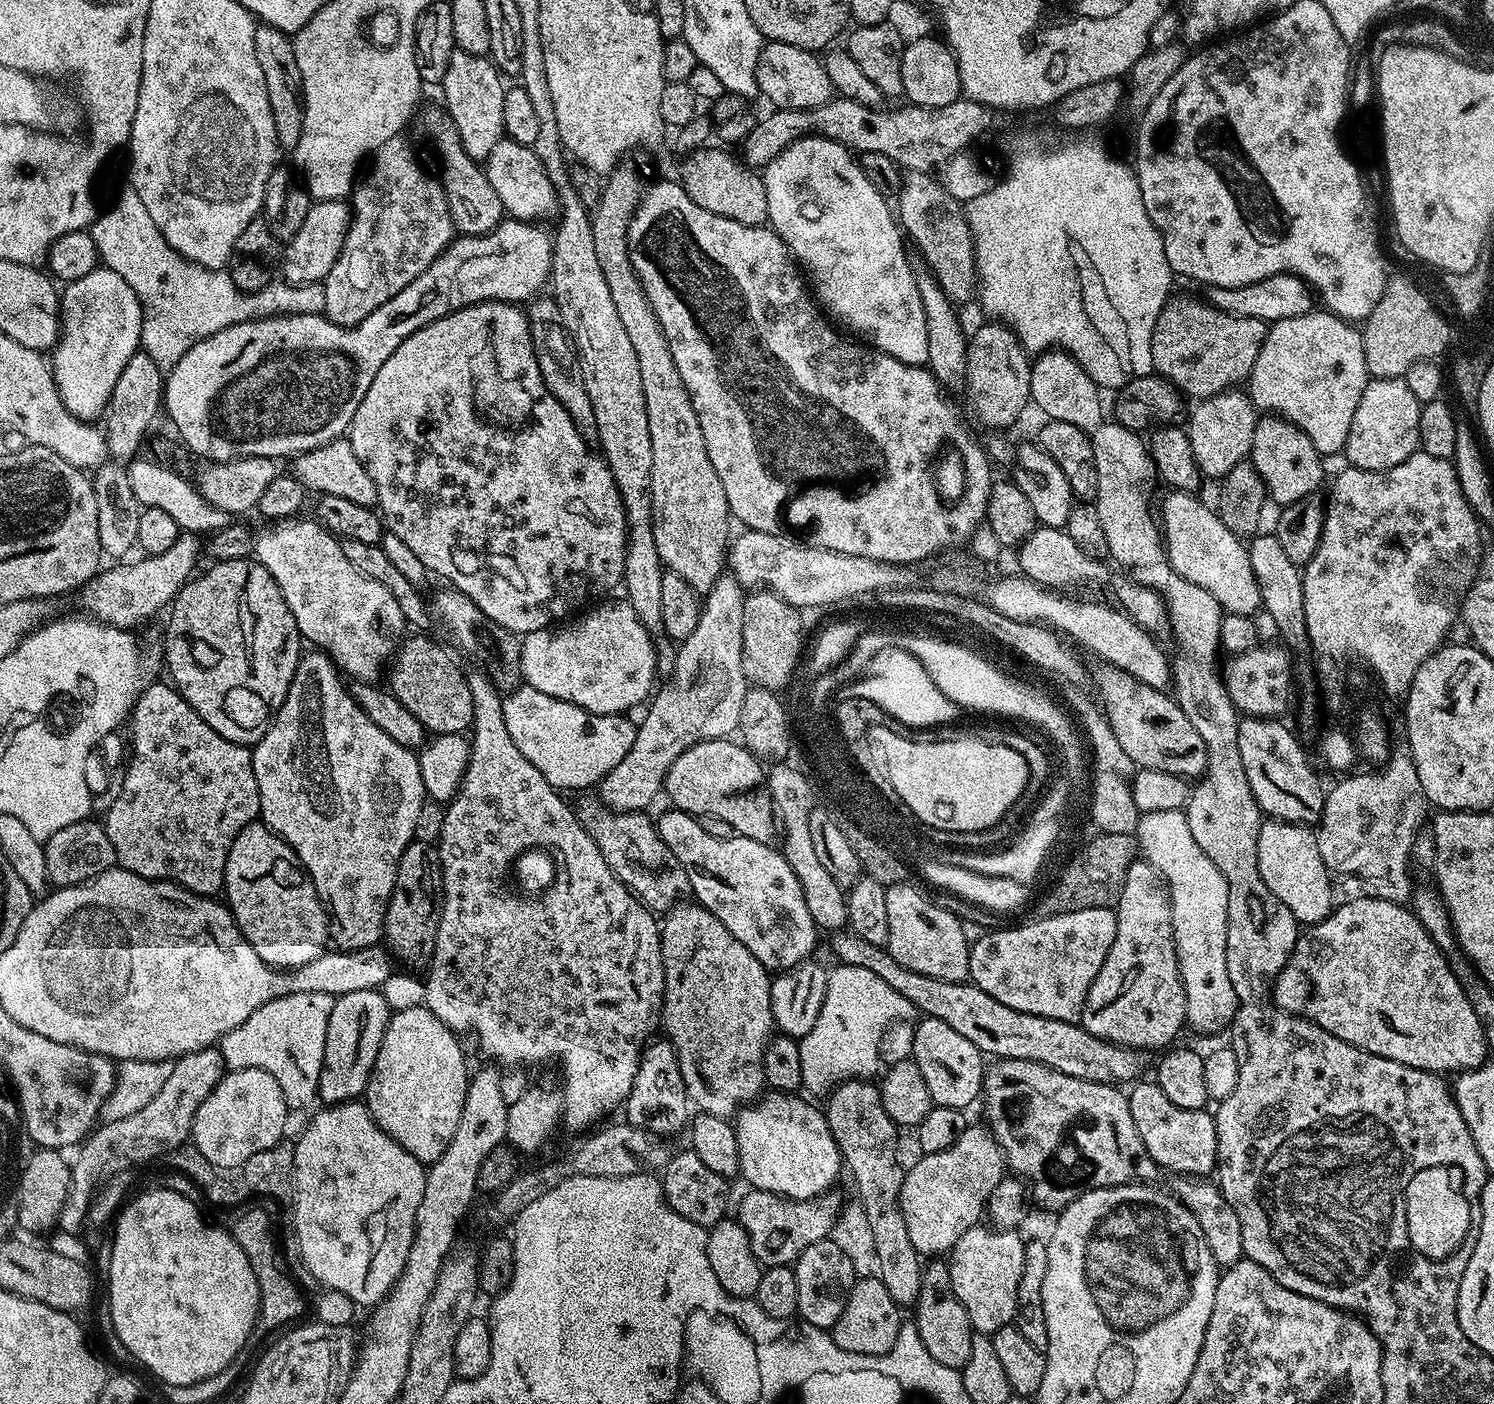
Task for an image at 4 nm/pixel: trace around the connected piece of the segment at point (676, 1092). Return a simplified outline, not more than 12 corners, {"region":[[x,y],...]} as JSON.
{"region":[[653,1039],[640,1054],[627,1123],[669,1138],[690,1120],[676,1052]]}

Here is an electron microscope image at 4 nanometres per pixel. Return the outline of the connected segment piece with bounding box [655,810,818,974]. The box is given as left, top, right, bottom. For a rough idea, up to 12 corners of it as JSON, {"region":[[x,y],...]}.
{"region":[[667,811],[656,832],[691,895],[769,973],[818,929],[783,851],[713,838]]}

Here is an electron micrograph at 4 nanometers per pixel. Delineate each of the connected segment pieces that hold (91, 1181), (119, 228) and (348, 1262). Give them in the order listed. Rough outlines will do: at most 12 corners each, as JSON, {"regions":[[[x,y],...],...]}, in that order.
{"regions":[[[216,1046],[177,1057],[134,1114],[95,1127],[72,1160],[59,1231],[81,1231],[113,1173],[187,1143],[225,1071]],[[130,187],[90,231],[171,372],[247,320],[323,313],[323,283],[243,292],[174,251]],[[367,1103],[294,1140],[294,1239],[375,1306],[406,1266],[426,1165]]]}

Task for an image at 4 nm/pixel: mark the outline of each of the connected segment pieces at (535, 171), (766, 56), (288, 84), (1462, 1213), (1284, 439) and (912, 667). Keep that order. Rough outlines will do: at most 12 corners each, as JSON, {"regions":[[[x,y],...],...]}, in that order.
{"regions":[[[507,138],[484,169],[509,217],[557,209],[553,184],[529,145]],[[769,40],[756,67],[759,95],[777,109],[834,98],[815,51]],[[257,23],[276,143],[295,149],[304,106],[293,37]],[[1444,1166],[1418,1168],[1404,1192],[1412,1249],[1457,1255],[1473,1205]],[[1283,418],[1257,419],[1250,463],[1273,505],[1321,491],[1325,461]],[[918,658],[846,689],[912,728],[951,725],[956,704]]]}

